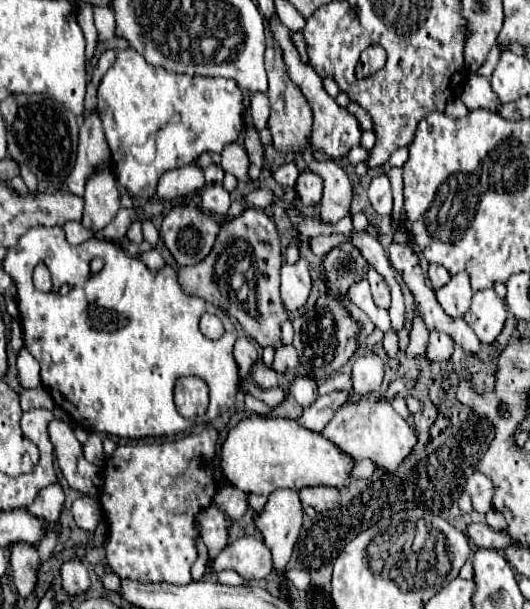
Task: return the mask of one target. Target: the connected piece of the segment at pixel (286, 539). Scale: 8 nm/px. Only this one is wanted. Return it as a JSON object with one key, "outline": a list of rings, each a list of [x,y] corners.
{"outline":[[[295,489],[273,491],[263,513],[255,515],[255,525],[263,533],[263,541],[273,555],[273,567],[283,579],[285,565],[291,557],[293,545],[297,543],[303,525],[299,493]]]}

